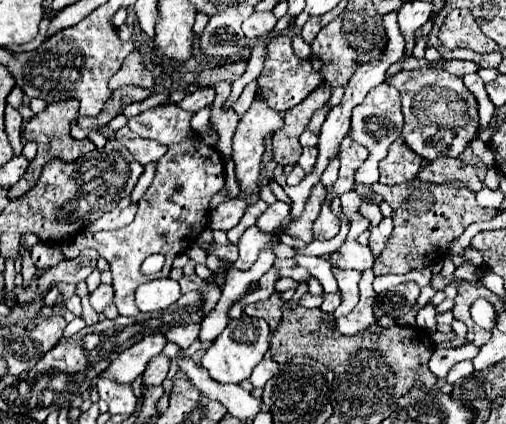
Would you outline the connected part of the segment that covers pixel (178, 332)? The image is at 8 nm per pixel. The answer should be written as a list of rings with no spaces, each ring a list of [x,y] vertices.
[[[178,325],[178,327],[172,327],[166,337],[168,341],[176,343],[180,349],[186,349],[190,347],[196,339],[198,339],[198,331],[200,331],[200,325]]]

